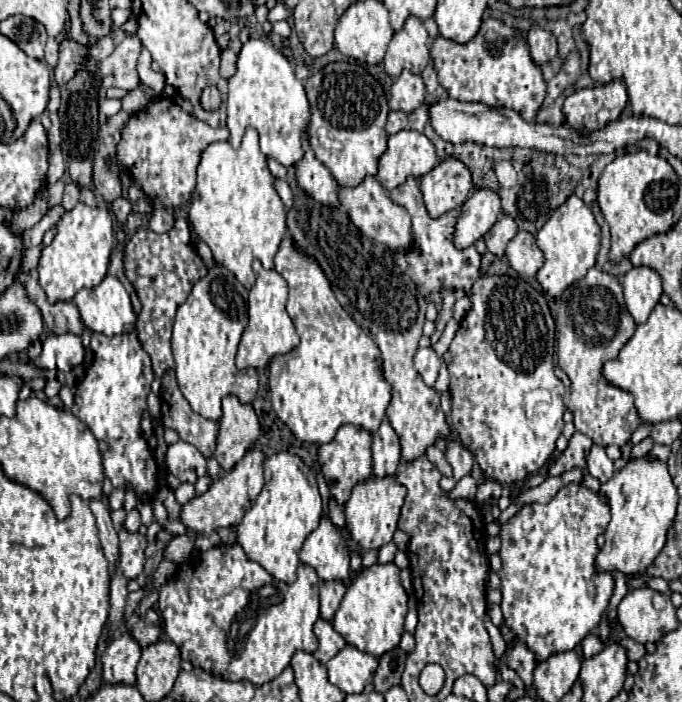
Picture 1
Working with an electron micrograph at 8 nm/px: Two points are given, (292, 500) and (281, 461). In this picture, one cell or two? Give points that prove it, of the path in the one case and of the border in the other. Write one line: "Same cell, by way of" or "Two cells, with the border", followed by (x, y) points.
Same cell, by way of (281, 475)

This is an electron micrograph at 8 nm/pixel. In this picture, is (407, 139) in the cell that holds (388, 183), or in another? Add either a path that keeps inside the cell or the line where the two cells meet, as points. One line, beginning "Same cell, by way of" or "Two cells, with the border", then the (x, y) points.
Same cell, by way of (391, 164)

